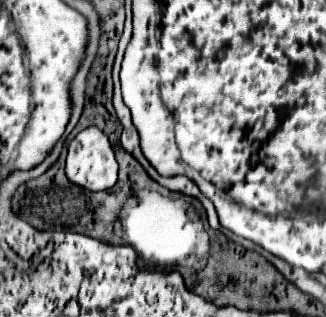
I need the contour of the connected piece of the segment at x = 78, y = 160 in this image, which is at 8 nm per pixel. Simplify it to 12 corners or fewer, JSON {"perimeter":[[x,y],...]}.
{"perimeter":[[80,131],[68,147],[66,177],[88,191],[118,179],[108,137]]}

